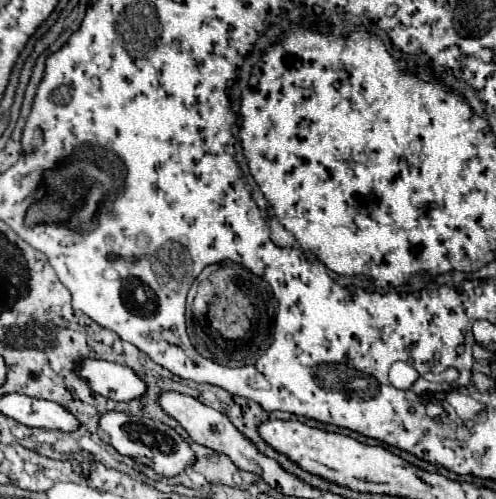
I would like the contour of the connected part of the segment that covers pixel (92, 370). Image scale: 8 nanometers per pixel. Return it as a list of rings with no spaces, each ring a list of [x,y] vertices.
[[[81,360],[77,364],[77,374],[89,382],[93,392],[111,400],[133,400],[141,398],[147,384],[129,366],[105,362],[105,360]]]

